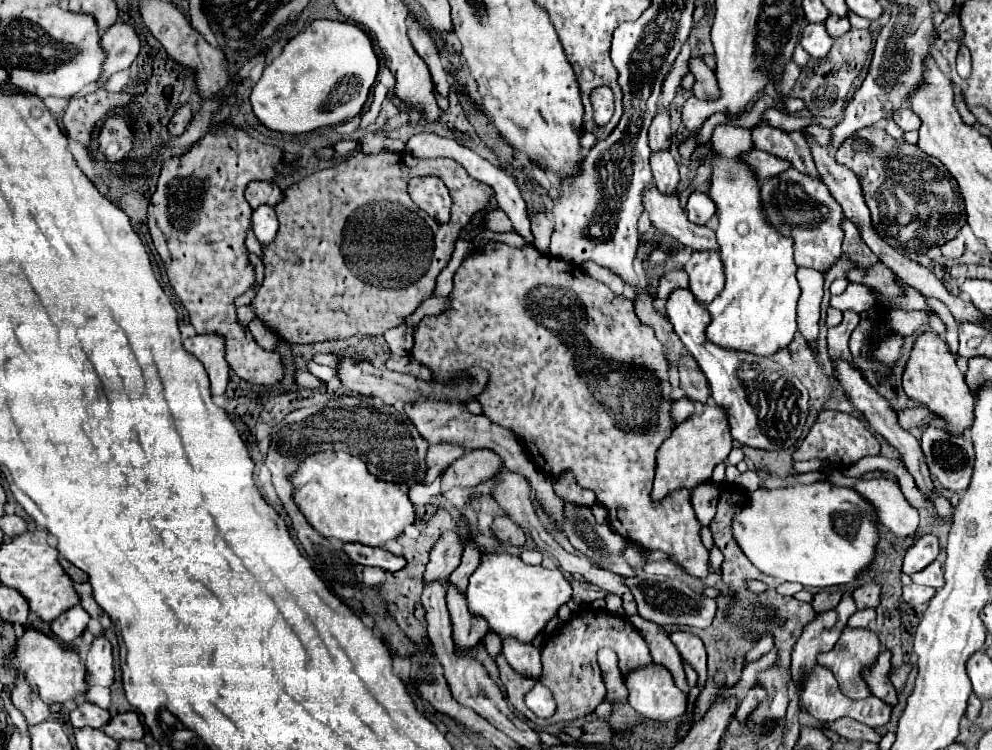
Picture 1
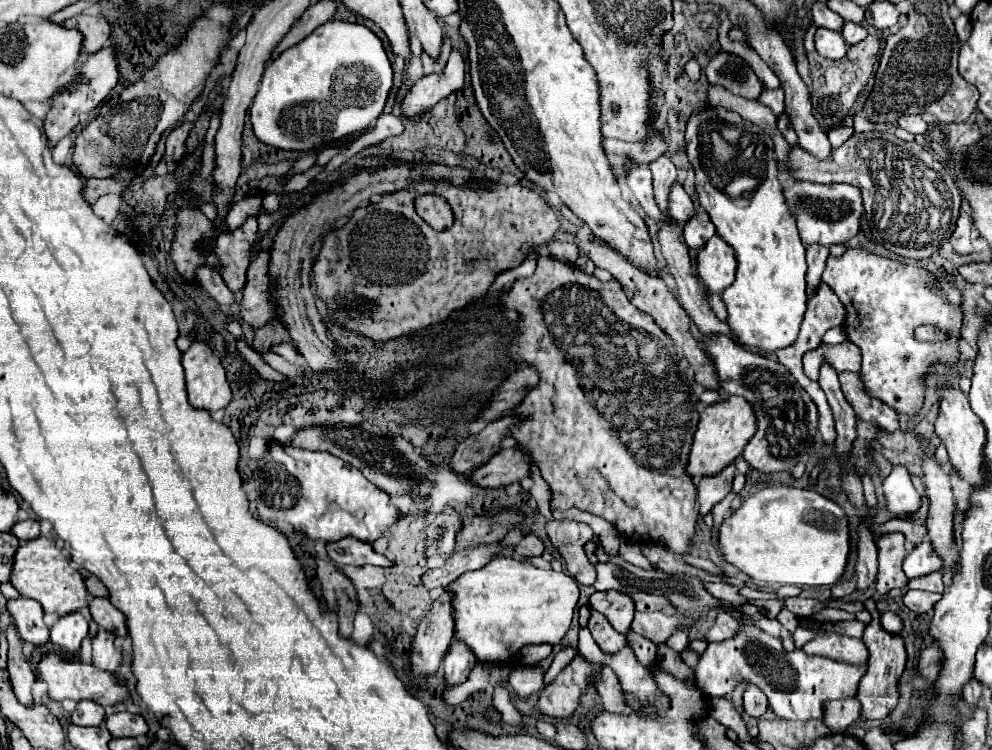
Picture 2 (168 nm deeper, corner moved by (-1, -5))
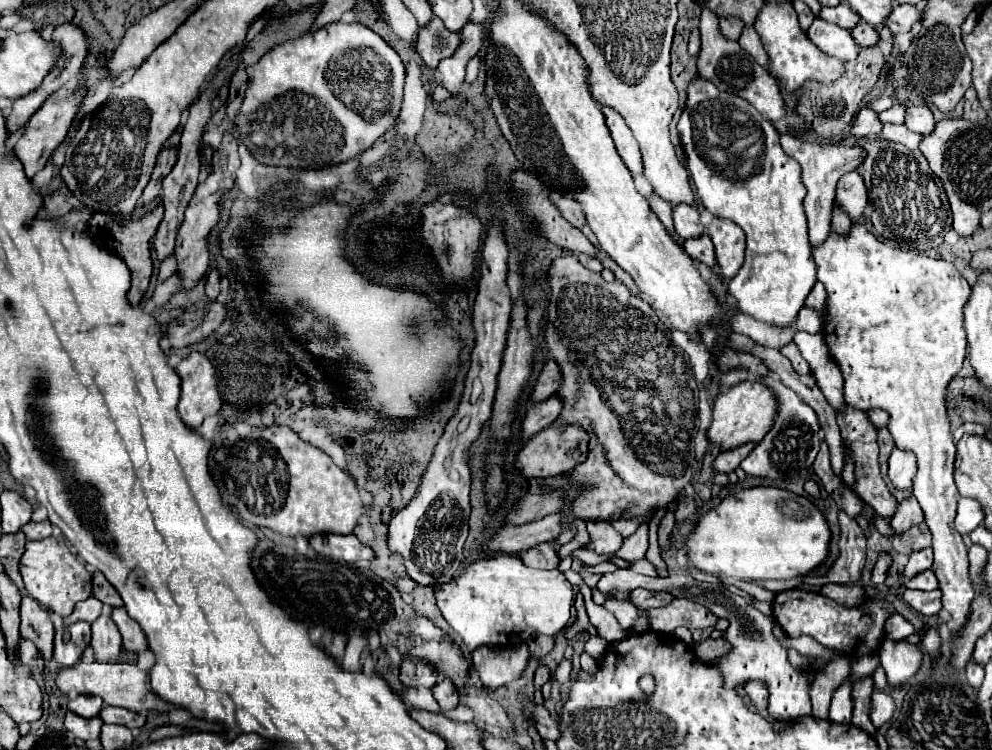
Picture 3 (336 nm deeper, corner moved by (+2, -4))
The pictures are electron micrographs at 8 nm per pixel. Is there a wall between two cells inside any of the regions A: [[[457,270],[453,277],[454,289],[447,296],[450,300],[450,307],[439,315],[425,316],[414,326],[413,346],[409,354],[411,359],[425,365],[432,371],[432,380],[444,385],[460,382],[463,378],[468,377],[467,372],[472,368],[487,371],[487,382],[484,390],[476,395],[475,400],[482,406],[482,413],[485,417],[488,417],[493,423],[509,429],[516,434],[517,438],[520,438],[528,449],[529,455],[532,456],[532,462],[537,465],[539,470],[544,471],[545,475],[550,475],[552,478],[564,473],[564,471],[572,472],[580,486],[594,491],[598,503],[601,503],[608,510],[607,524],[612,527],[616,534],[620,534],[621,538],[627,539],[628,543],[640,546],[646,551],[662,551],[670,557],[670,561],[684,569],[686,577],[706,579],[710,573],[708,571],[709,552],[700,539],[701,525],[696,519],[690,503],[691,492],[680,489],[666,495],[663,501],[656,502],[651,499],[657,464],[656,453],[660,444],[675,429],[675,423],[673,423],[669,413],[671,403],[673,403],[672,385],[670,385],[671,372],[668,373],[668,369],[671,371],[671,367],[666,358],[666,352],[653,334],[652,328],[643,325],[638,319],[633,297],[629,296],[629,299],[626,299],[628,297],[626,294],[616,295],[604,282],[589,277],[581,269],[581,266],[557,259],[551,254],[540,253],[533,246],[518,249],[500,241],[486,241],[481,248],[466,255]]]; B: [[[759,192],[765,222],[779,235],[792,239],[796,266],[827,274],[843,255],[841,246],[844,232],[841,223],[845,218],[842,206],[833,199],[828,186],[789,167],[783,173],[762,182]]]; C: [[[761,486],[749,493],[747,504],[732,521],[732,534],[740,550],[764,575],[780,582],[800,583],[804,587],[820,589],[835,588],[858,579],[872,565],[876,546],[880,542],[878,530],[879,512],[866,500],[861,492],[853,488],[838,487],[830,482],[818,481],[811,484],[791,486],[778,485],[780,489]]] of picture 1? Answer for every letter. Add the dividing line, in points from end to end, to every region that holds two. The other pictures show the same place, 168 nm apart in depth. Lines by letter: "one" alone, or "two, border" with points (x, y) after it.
A: one
B: one
C: one

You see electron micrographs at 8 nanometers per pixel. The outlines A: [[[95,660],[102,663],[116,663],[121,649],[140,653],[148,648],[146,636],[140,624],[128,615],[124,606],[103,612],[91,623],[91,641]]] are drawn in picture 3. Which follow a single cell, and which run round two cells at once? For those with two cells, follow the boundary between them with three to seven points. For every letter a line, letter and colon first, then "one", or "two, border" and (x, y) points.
A: two, border (109, 610), (110, 617), (120, 633), (123, 647)

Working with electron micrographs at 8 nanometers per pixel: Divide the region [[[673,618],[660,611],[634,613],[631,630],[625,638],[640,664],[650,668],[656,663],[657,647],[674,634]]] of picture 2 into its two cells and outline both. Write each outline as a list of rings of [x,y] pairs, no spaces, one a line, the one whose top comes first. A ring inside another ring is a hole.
[[[639,612],[634,613],[631,630],[656,644],[657,647],[670,638],[673,633],[673,618],[664,612]]]
[[[629,630],[629,634],[625,637],[627,638],[627,646],[635,652],[635,658],[639,660],[640,664],[650,668],[656,663],[657,656],[657,645],[653,644],[650,640],[643,638],[640,634]]]

